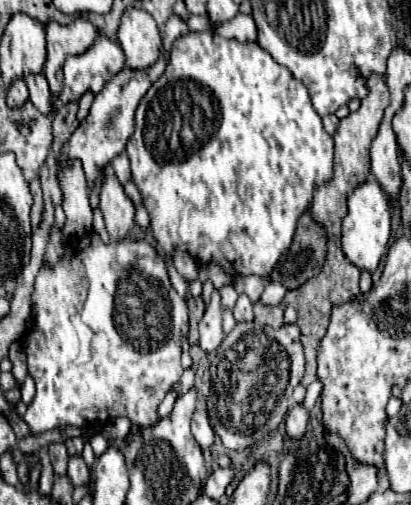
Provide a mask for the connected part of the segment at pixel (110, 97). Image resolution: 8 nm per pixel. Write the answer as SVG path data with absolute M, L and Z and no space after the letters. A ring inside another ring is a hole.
M162 49L160 59L152 67L148 67L144 71L124 69L104 87L104 91L100 95L94 97L88 119L78 125L78 129L72 133L72 137L68 141L68 157L70 159L78 157L82 161L88 185L94 183L98 171L104 165L108 165L116 155L120 155L124 151L128 137L134 133L134 111L136 111L140 99L150 89L150 85L162 77L166 65L168 65L168 57L164 55L164 49Z

